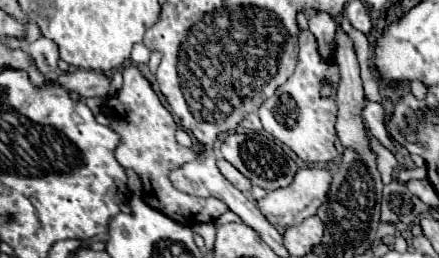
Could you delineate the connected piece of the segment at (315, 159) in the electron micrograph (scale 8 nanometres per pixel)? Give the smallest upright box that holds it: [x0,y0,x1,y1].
[259,31,339,163]

